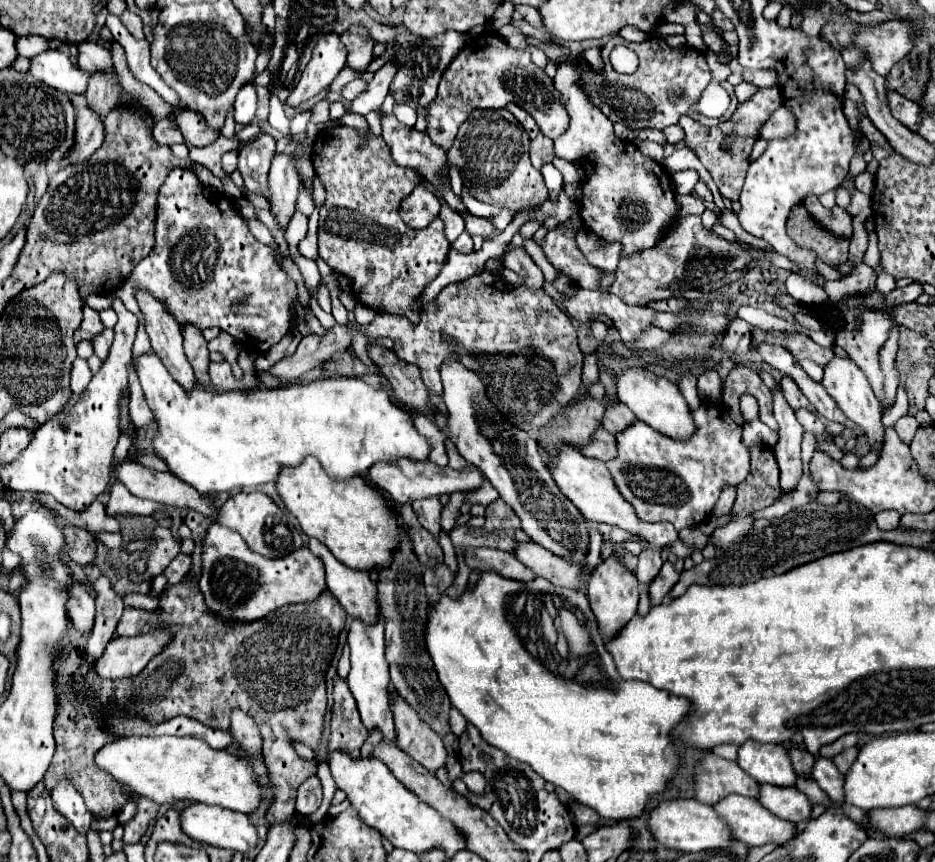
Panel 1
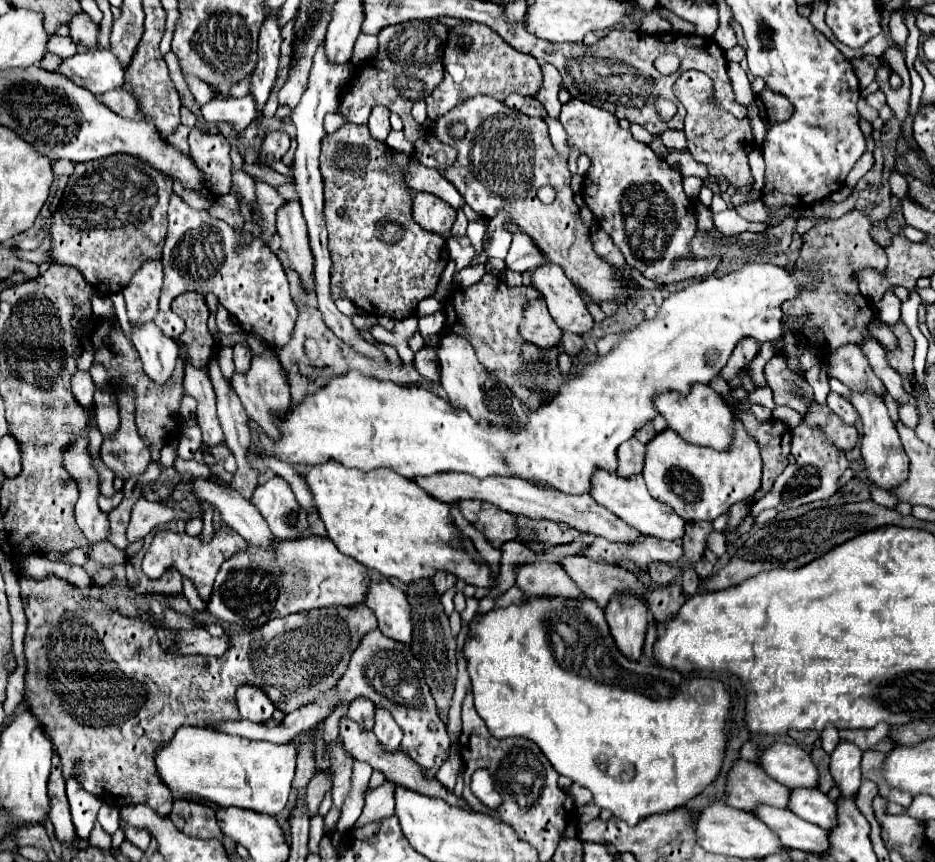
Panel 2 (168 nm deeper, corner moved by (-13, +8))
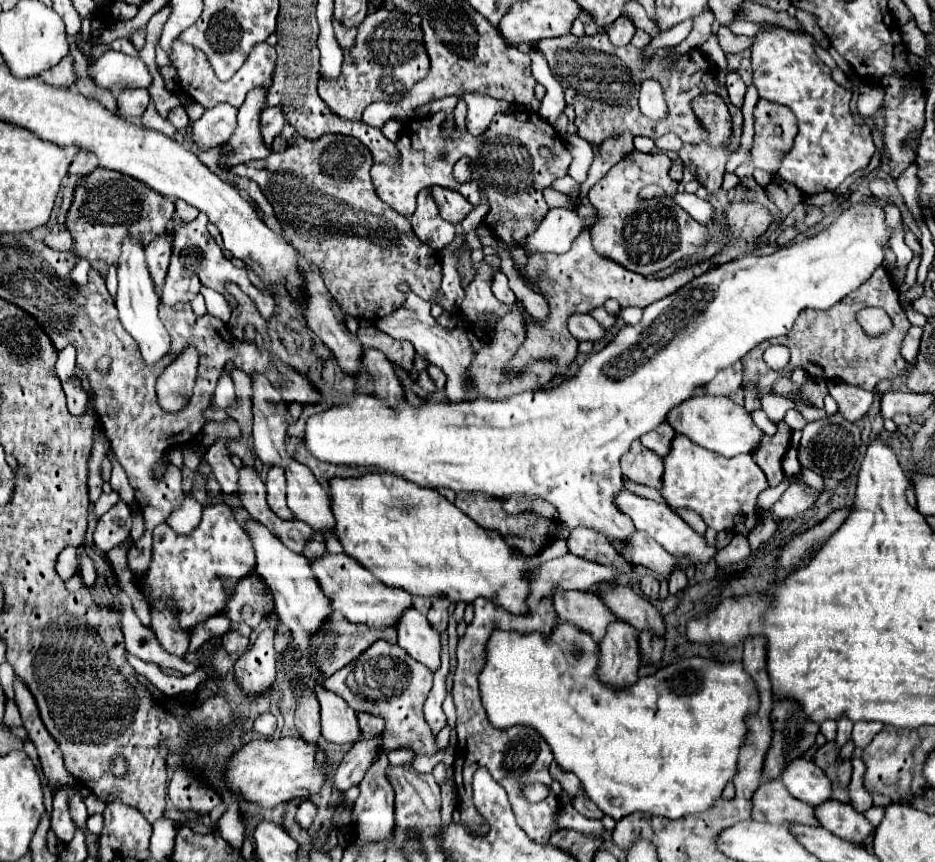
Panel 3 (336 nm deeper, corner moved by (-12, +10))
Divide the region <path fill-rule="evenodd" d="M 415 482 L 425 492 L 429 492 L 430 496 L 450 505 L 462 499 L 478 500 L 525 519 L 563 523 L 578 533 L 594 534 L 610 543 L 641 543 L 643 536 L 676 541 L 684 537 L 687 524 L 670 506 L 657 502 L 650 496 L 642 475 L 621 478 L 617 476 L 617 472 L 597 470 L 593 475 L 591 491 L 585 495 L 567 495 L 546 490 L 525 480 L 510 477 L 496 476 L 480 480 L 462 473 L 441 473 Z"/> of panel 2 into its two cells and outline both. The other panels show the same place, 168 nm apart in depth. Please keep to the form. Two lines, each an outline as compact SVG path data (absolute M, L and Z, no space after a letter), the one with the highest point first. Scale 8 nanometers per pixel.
M597 470L594 472L592 488L589 492L592 498L616 514L629 526L633 526L643 536L654 537L664 541L676 541L684 537L686 521L678 517L678 514L663 502L657 502L650 496L642 475L630 478L621 478L617 472Z
M441 473L417 479L415 482L425 492L429 492L430 496L450 505L462 499L478 500L480 503L490 503L504 512L523 516L525 519L550 520L554 523L563 523L569 529L574 529L578 533L594 534L594 536L602 537L610 543L629 545L643 541L641 532L626 524L616 514L612 514L608 509L600 506L589 493L585 493L585 495L567 495L559 491L540 488L525 480L501 476L480 480L469 475L462 475L462 473Z

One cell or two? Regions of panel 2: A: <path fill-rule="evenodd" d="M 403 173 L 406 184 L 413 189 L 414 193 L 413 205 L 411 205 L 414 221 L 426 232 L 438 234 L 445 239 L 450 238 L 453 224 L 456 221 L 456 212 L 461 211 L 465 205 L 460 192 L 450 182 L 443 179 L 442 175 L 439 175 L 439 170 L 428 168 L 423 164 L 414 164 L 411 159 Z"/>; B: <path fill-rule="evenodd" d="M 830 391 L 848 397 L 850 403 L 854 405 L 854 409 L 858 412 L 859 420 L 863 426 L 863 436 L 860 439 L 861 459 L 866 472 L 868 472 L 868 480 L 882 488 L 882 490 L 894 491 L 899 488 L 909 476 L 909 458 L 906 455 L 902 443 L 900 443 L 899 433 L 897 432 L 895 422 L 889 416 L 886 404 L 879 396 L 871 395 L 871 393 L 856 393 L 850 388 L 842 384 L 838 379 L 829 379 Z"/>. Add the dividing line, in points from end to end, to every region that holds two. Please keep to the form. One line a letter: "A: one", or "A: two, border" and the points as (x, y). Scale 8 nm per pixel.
A: two, border (414, 194), (425, 191), (436, 195), (456, 211)
B: one

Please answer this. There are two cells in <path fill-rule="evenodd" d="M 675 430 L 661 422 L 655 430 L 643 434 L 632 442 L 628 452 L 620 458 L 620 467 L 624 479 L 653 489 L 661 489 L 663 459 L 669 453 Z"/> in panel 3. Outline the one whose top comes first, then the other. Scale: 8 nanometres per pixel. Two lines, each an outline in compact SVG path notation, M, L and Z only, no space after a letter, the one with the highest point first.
M661 422L655 430L650 430L649 433L643 434L639 441L645 448L649 448L653 453L664 457L669 453L670 444L675 436L675 430L667 423Z
M639 439L632 442L628 452L620 458L620 467L624 479L653 489L661 489L663 459L645 448Z

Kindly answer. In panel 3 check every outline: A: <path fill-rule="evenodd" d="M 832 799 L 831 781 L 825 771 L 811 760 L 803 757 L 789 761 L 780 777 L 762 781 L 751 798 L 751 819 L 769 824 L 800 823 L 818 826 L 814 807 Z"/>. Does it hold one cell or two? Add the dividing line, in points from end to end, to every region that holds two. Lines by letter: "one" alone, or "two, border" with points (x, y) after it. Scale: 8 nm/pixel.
A: two, border (780, 777), (785, 788), (793, 796), (814, 806)

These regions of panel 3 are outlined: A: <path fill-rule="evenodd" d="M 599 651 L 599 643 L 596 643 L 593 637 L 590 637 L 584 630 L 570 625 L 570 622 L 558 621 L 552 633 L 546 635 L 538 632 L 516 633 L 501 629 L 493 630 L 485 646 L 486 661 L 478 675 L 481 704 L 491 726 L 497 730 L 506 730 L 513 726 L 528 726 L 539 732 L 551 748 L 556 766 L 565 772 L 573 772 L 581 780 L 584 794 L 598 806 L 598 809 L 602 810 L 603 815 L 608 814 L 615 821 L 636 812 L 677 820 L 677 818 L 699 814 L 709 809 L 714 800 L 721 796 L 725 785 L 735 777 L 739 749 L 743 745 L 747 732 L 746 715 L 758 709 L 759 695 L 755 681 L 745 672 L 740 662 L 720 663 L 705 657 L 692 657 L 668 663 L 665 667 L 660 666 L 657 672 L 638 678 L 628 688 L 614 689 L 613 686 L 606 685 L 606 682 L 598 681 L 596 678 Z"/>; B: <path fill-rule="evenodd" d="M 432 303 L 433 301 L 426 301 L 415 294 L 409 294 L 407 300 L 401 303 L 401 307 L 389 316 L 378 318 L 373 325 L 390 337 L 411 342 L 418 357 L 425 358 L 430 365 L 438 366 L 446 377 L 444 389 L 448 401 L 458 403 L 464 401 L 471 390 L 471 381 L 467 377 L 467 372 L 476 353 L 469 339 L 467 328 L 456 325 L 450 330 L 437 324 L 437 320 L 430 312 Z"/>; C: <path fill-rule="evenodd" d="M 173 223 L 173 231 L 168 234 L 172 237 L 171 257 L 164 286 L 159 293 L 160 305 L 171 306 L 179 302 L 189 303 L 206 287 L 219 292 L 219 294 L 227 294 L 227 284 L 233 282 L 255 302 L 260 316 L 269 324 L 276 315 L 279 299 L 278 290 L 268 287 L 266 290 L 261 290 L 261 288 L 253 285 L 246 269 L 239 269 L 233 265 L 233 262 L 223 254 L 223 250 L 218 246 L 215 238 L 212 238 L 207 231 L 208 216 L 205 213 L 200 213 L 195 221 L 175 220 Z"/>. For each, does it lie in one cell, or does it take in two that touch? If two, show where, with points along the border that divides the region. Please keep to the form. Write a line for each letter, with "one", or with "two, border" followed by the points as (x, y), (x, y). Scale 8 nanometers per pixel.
A: one
B: one
C: one

